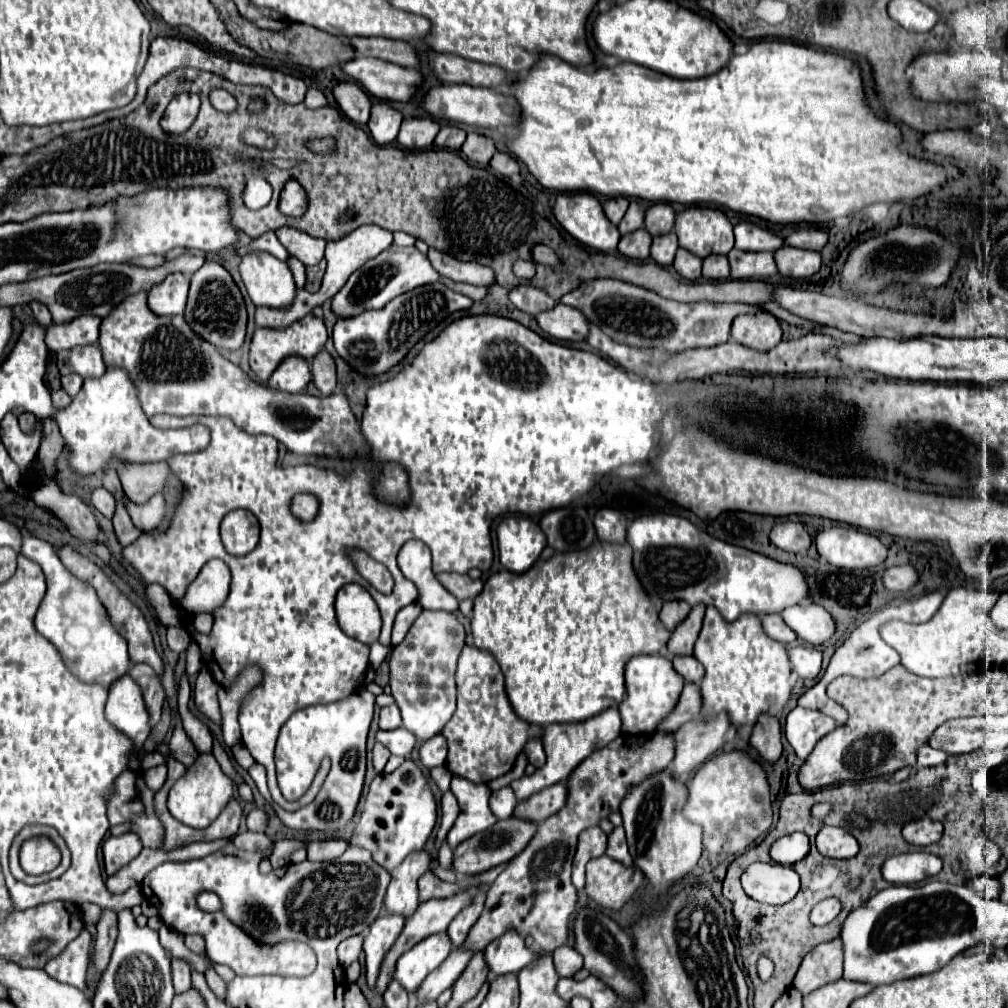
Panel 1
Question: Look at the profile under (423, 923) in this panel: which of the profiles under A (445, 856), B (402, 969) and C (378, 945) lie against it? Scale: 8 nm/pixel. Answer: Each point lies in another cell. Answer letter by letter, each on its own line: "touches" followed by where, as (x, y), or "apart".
A: apart
B: touches (411, 947)
C: touches (387, 954)

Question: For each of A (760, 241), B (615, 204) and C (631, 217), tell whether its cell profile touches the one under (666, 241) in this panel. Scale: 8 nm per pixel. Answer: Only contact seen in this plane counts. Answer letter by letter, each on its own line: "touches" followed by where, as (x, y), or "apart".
A: apart
B: apart
C: apart

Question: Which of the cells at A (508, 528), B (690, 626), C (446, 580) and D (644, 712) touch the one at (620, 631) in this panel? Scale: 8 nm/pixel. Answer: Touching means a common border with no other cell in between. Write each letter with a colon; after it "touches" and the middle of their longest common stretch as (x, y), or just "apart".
A: touches (520, 573)
B: touches (667, 640)
C: touches (480, 591)
D: touches (624, 671)

